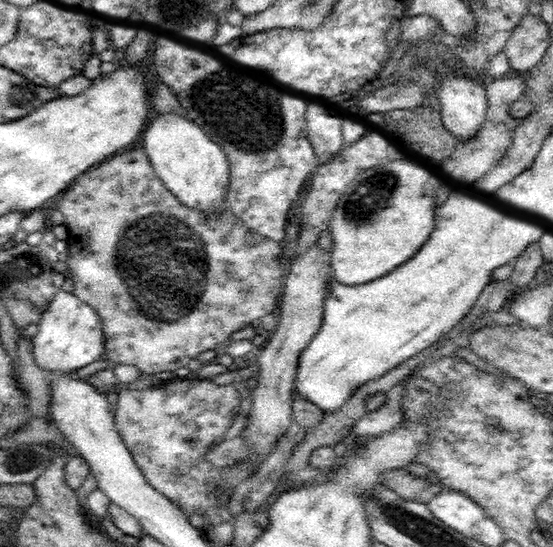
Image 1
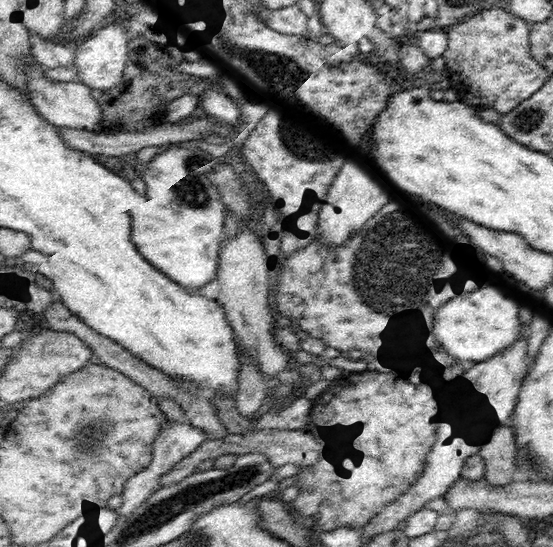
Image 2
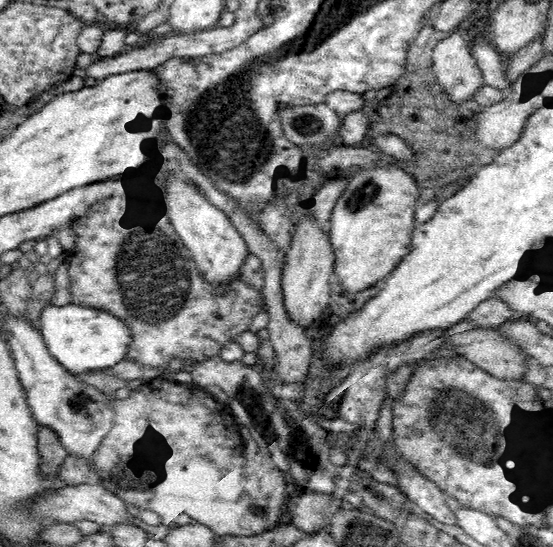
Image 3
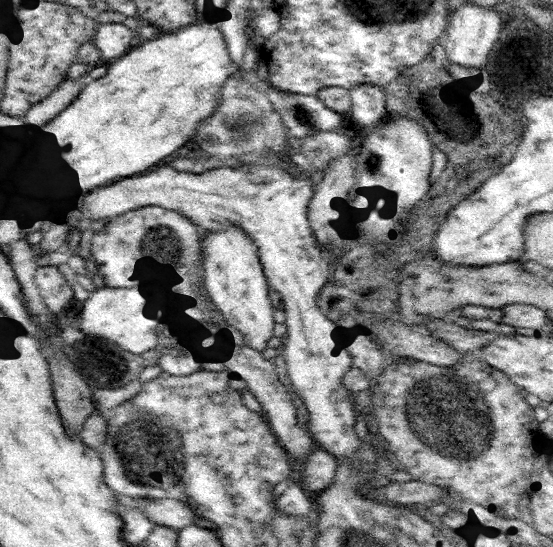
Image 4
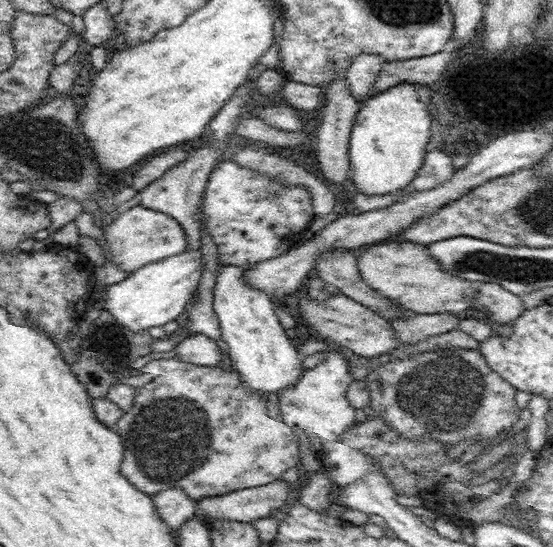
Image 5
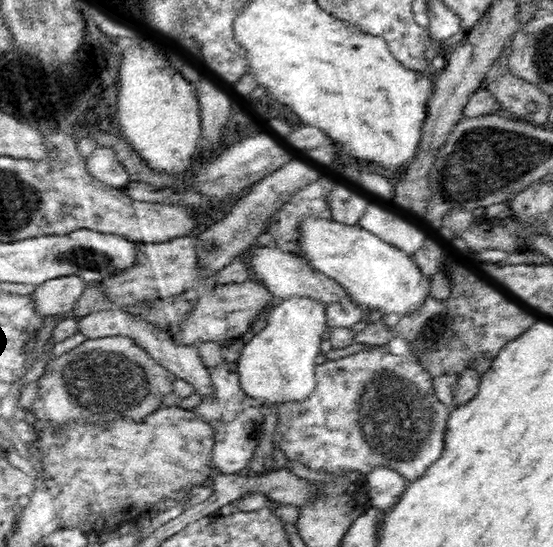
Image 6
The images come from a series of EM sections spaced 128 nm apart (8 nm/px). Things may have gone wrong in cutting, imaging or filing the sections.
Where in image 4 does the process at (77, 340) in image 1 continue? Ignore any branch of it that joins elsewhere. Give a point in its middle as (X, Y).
(129, 317)

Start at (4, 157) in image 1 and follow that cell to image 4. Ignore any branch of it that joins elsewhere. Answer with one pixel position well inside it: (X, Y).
(146, 107)

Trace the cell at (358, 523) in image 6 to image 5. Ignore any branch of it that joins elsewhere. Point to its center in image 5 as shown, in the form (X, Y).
(194, 544)

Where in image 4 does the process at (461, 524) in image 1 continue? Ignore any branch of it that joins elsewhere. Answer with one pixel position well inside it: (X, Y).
(490, 544)

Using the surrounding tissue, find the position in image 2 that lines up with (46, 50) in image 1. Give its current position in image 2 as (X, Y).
(498, 74)

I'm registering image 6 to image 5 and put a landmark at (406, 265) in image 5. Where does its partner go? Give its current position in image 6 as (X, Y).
(141, 260)

